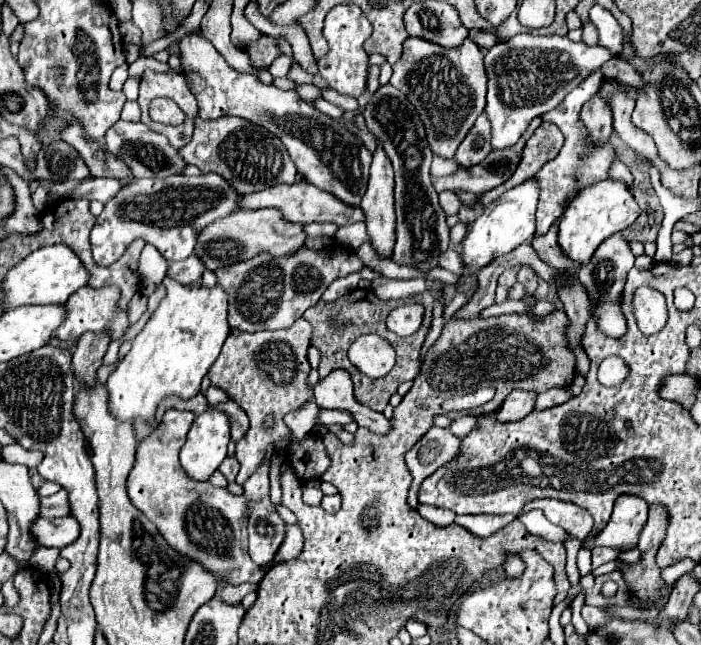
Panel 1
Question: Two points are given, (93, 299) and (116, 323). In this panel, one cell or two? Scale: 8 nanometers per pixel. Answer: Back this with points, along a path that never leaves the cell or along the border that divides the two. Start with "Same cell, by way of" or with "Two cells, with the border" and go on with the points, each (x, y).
Same cell, by way of (105, 308)

